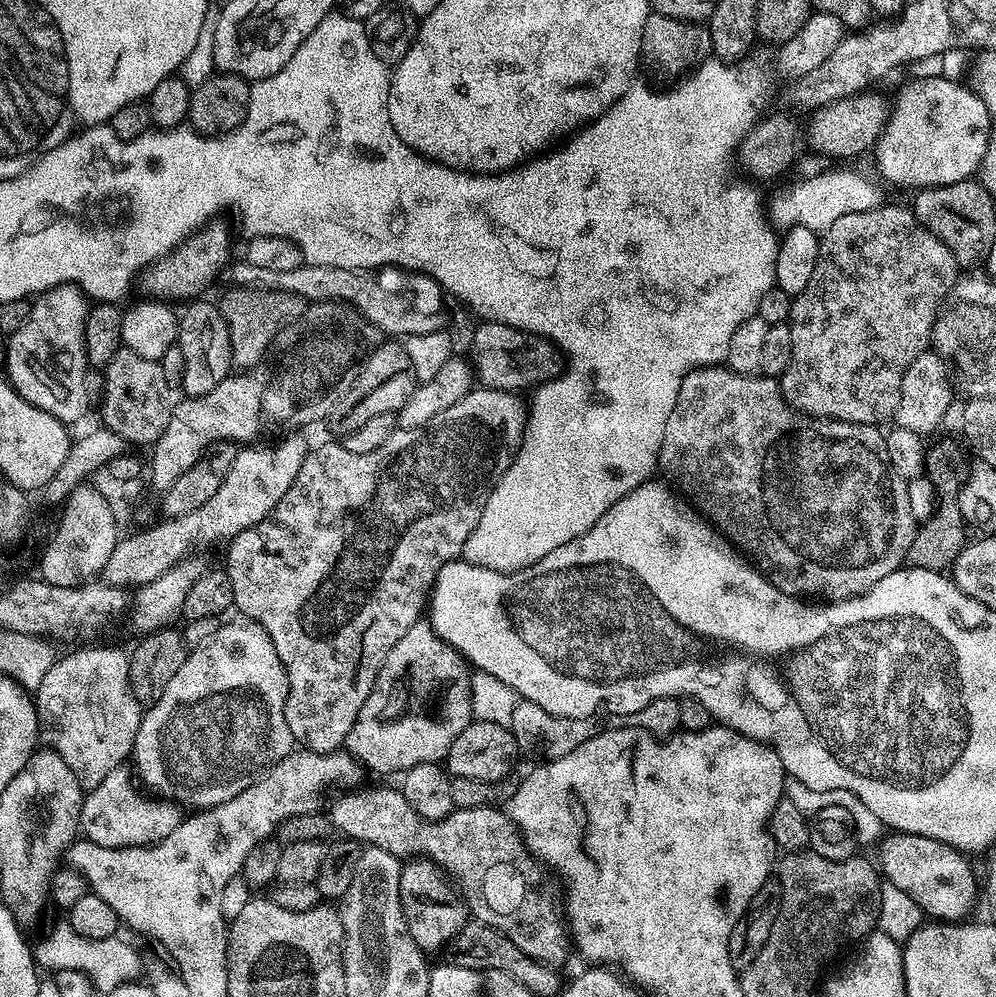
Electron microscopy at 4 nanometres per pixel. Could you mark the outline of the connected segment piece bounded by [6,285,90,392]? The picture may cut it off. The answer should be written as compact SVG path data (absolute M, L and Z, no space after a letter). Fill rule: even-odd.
M71 285L52 288L31 301L30 318L22 330L7 337L8 373L6 379L17 392L20 388L20 360L76 360L84 347L84 323L88 317L89 301Z

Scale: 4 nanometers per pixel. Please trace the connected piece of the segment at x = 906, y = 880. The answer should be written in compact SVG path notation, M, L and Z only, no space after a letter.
M908 832L887 835L880 848L879 871L889 884L910 894L923 910L925 917L936 922L960 922L976 900L976 876L959 848L925 836L911 836Z

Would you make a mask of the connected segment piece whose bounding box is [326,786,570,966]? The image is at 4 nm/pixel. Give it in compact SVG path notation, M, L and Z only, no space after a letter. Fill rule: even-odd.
M392 786L392 788L356 788L353 792L344 792L333 802L332 809L327 809L326 815L332 821L333 829L337 833L340 832L339 835L341 837L358 840L364 846L381 848L398 858L433 860L454 881L455 887L458 889L460 895L463 896L464 903L468 906L469 913L479 923L496 928L503 936L510 938L510 942L514 942L514 946L518 946L518 950L522 950L522 954L526 954L534 962L547 966L560 966L558 964L567 962L568 948L570 952L570 924L566 919L566 896L562 891L561 881L530 851L520 829L508 817L507 811L501 810L496 806L489 806L487 808L458 808L441 820L427 820L426 818L422 818L422 814L418 814L418 810L414 810L414 806L410 806L410 802L406 802L406 798L401 794L399 787Z

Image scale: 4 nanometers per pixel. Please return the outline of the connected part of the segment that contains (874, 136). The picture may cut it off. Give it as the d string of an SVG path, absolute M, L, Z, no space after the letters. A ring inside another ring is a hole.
M876 90L859 92L857 96L847 96L835 100L832 104L823 105L820 112L812 120L810 128L810 144L824 156L837 156L837 161L848 162L851 156L860 156L863 152L871 153L890 117L890 102L884 96L879 96Z

